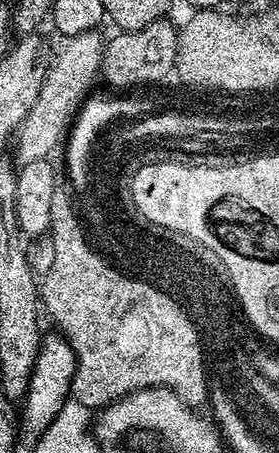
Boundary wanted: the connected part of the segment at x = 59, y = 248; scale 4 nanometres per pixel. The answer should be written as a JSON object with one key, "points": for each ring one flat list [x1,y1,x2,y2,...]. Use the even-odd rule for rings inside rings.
{"points":[[56,194,53,198,53,210,51,211,51,226,49,229,49,237,51,236,51,269,47,272,47,281,41,284,41,300,44,305,51,307,51,312,55,315,55,320,59,323,58,331,71,343,71,348,75,352,76,370,75,376,72,378,70,395,77,402,81,402,87,408,92,410,102,410,115,400,119,400,122,396,128,396,130,392,140,392,143,388,169,388,177,392,184,400,191,402,196,399,201,390,200,377,200,331,195,328,192,317,185,313,181,313,176,307,172,307,172,303,168,303,168,299,164,299,159,292,151,291,142,284,134,284,129,277,123,272,119,272,114,263,102,260,97,253,91,249,91,244,87,241,87,236,83,233,80,213,71,205,71,200,63,194]]}

